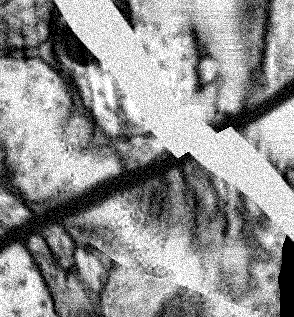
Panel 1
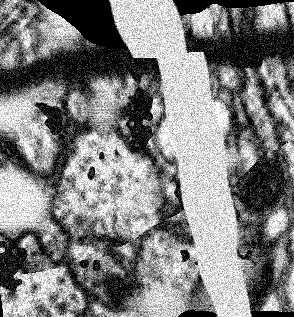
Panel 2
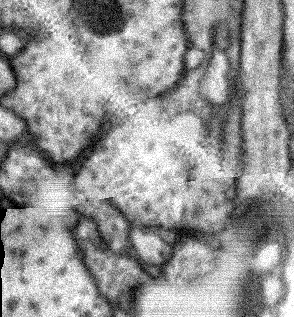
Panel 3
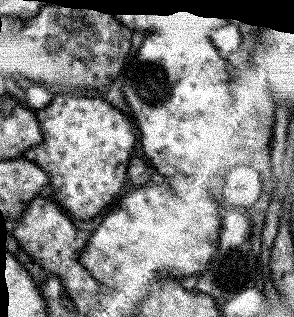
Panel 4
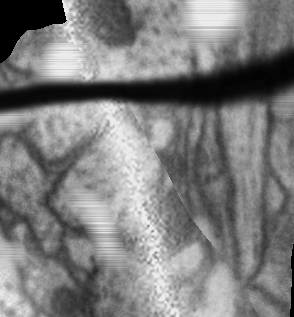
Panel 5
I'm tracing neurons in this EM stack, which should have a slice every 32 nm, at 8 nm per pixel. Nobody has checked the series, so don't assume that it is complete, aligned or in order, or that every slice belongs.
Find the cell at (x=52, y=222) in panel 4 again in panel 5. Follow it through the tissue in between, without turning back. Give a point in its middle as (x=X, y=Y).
(x=14, y=176)

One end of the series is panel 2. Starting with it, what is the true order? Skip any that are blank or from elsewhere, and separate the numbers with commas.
2, 1, 3, 5, 4

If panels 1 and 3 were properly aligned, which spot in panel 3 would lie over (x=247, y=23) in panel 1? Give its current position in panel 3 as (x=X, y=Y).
(x=225, y=14)

